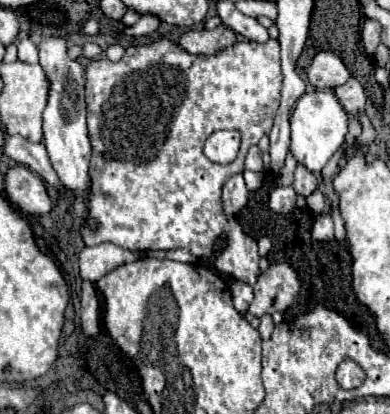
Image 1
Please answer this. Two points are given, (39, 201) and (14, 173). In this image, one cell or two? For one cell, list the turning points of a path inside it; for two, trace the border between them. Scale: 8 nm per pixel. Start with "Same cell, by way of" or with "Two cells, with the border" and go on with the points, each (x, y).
Same cell, by way of (13, 191)

